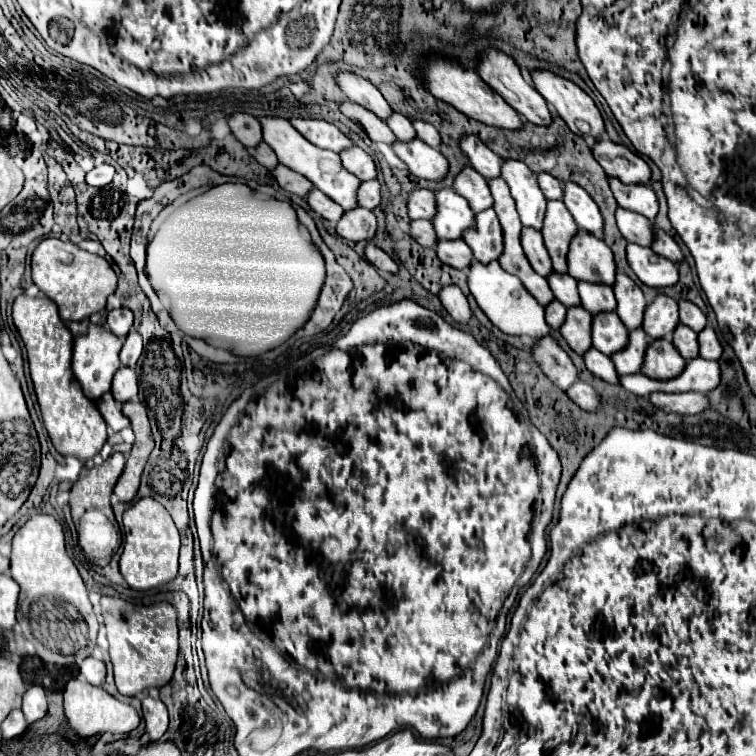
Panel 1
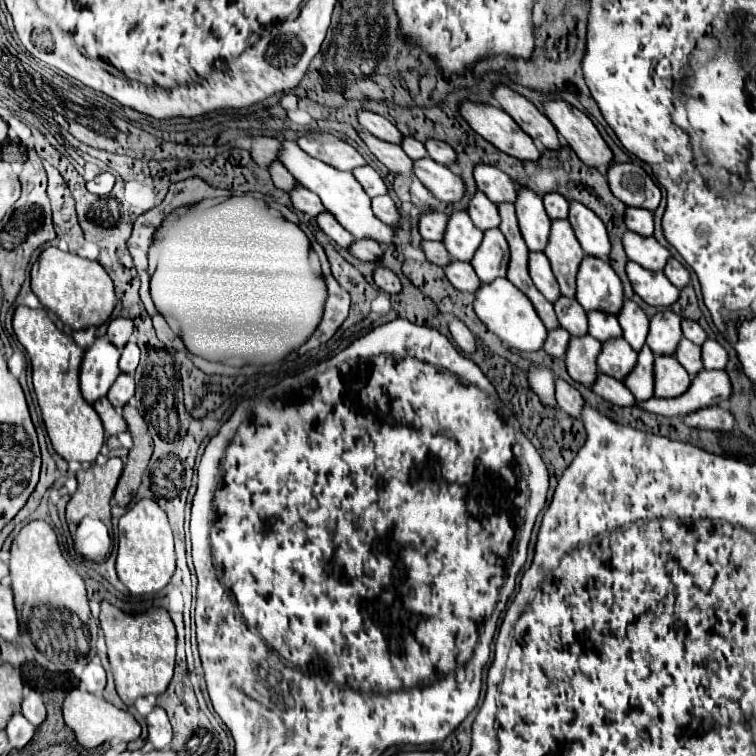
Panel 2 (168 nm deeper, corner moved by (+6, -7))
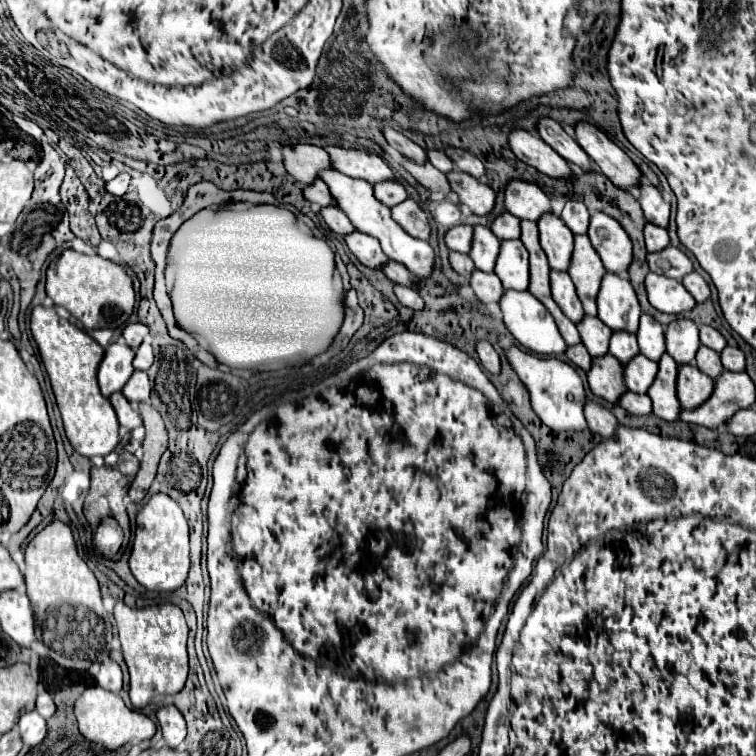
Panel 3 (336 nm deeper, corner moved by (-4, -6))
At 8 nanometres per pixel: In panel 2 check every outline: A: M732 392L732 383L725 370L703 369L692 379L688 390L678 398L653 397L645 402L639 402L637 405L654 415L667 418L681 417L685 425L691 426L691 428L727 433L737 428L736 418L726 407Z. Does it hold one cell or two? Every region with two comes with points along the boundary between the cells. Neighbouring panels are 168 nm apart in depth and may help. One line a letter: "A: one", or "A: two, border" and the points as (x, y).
A: two, border (725, 406), (711, 405), (702, 407), (695, 412), (681, 417)

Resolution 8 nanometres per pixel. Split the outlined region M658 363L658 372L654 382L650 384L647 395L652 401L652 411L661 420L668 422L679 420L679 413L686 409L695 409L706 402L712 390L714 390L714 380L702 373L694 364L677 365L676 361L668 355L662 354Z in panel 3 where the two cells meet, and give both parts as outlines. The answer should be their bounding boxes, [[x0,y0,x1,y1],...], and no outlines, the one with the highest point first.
[[647,353,683,422],[676,364,714,409]]

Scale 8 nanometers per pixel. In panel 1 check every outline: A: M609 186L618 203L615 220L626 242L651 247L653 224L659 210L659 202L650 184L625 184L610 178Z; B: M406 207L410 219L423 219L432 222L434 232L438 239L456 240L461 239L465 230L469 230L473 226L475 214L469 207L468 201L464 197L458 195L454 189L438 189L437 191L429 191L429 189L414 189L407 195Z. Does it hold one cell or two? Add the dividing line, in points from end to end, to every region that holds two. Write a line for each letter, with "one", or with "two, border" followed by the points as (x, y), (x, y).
A: two, border (618, 206), (634, 210), (652, 220)
B: two, border (434, 192), (436, 212), (430, 219), (431, 221)

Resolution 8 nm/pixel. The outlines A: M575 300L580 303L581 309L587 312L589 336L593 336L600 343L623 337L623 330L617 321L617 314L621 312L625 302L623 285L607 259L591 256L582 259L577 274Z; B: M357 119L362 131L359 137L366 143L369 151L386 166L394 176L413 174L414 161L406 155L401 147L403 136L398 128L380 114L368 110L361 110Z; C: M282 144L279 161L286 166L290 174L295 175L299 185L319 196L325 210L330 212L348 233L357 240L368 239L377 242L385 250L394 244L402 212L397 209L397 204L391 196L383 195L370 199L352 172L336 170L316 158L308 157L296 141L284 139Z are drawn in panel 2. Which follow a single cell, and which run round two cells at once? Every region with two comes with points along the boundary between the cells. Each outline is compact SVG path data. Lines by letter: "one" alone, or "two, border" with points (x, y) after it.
A: two, border (587, 313), (599, 310), (612, 313), (616, 317)
B: two, border (362, 130), (368, 131), (383, 141), (390, 141), (400, 145)
C: two, border (371, 199), (370, 207), (372, 212), (380, 220), (397, 229)

